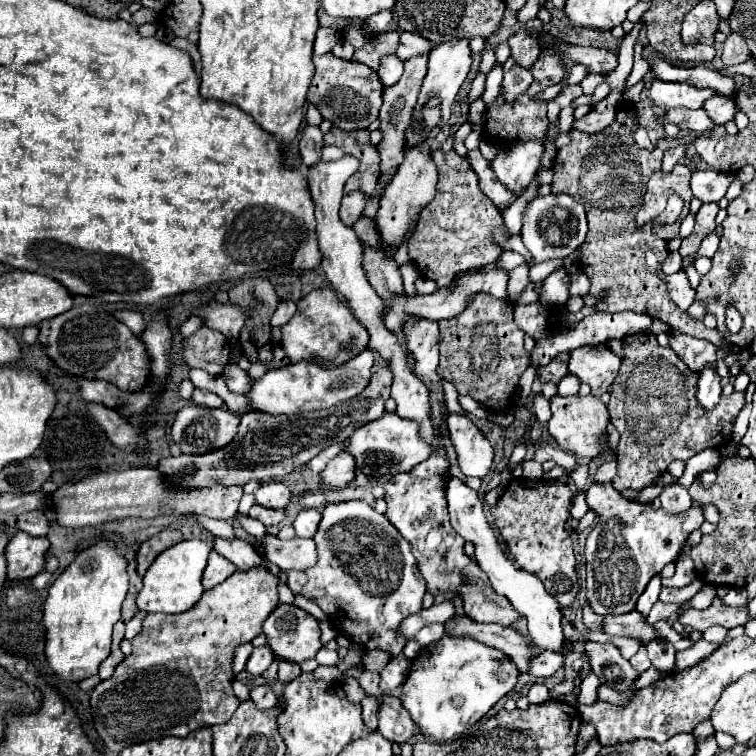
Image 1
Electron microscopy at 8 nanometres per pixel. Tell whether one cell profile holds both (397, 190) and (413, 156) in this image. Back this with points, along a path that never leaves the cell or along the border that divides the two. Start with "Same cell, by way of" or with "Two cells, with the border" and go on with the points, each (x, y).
Same cell, by way of (407, 173)

